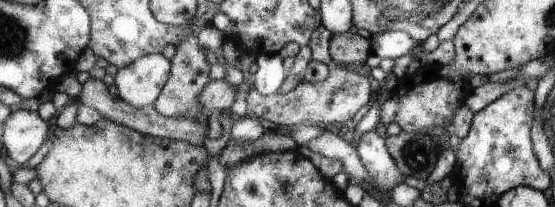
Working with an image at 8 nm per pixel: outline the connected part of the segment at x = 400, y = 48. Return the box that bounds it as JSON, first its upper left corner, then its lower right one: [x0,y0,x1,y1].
[368,30,417,59]

